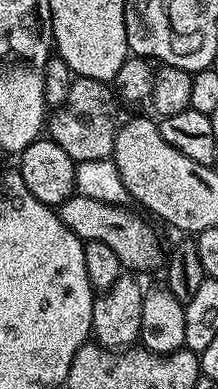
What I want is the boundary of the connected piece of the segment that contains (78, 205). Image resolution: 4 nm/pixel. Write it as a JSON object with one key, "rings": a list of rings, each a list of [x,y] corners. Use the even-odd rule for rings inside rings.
{"rings":[[[74,194],[66,203],[59,205],[58,215],[61,222],[79,240],[106,242],[106,246],[110,246],[110,250],[118,254],[120,263],[125,269],[135,270],[137,273],[144,272],[159,262],[160,248],[151,228],[140,217],[126,210],[125,207],[107,204],[98,201],[97,198]]]}

